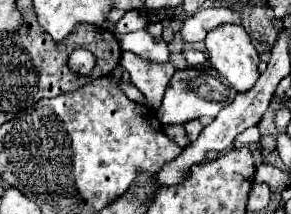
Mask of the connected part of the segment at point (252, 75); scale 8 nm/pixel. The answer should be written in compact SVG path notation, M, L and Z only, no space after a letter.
M218 25L208 31L204 43L210 65L224 75L236 91L248 91L256 83L258 53L242 25Z

